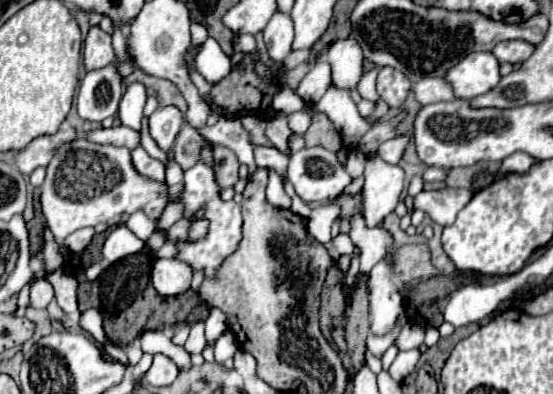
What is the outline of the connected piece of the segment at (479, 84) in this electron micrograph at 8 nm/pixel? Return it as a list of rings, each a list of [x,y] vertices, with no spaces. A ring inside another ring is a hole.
[[[489,51],[469,53],[447,73],[447,81],[453,85],[455,97],[465,99],[473,99],[491,91],[499,79],[499,61]]]

